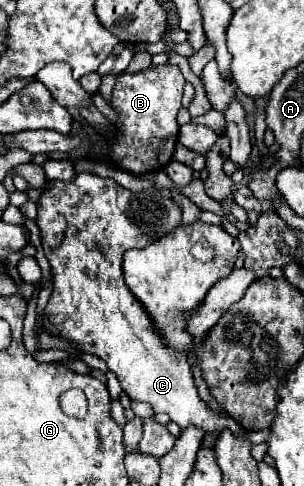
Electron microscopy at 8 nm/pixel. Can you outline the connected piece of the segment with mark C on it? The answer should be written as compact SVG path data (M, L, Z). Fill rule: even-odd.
M78 173L74 181L48 181L48 189L38 201L38 227L42 235L42 247L54 271L54 291L44 309L44 329L54 337L64 337L84 353L92 353L106 361L108 369L116 373L124 393L132 401L146 401L152 405L154 413L168 413L174 423L186 429L190 423L202 427L204 431L230 429L240 437L248 437L252 443L262 443L270 437L270 427L264 431L244 431L232 417L214 413L198 395L192 381L190 365L184 353L168 349L162 345L150 317L142 311L142 305L134 301L134 295L124 285L122 277L122 255L128 249L144 249L146 245L166 237L176 227L182 225L182 209L172 201L162 197L158 191L132 193L112 179L102 179L92 173Z

